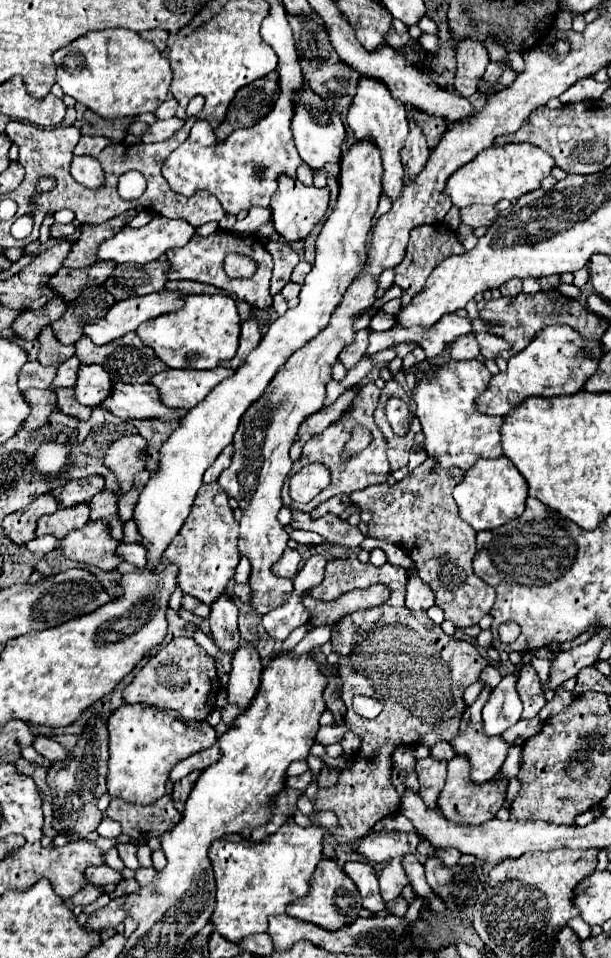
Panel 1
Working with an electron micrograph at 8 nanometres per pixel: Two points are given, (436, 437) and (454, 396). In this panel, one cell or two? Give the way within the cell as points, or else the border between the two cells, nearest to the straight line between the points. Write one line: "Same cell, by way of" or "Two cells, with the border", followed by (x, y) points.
Same cell, by way of (448, 417)

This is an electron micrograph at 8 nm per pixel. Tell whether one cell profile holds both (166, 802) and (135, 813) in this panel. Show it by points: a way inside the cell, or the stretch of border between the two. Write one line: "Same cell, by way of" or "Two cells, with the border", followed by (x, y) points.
Same cell, by way of (149, 809)

